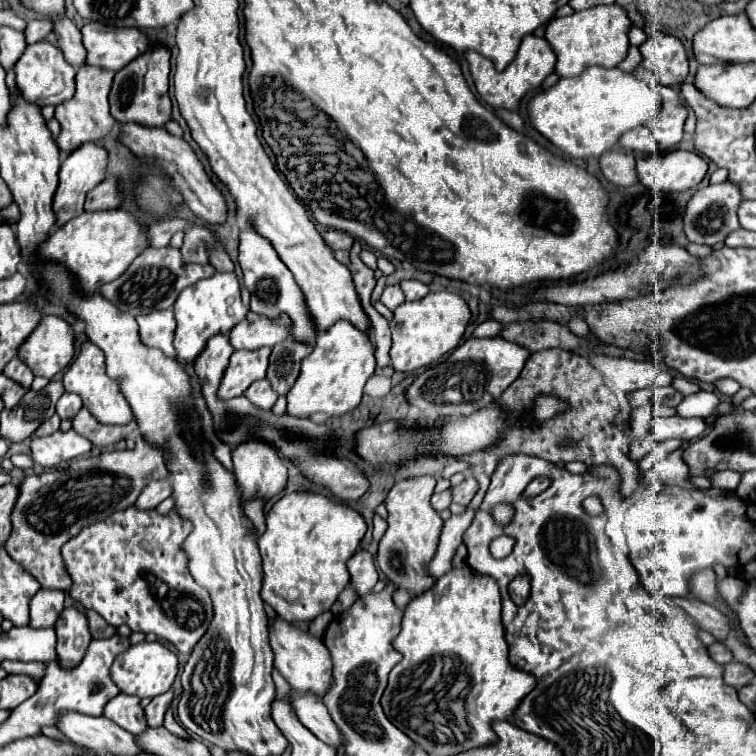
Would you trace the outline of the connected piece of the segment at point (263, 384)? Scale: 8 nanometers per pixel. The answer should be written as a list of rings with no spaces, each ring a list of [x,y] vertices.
[[[266,378],[256,380],[256,382],[246,390],[244,396],[246,396],[252,404],[256,404],[256,406],[260,406],[260,408],[266,408],[266,410],[270,410],[270,408],[274,406],[274,402],[278,400],[278,394],[270,388],[270,384],[268,384]]]

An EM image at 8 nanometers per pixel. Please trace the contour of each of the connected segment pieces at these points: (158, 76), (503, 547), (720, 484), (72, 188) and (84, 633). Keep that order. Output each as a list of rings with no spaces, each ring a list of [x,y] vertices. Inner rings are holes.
[[[152,46],[142,56],[134,58],[116,76],[110,92],[110,112],[116,122],[136,122],[142,126],[164,126],[170,120],[172,102],[168,96],[170,78],[170,50],[164,46]]]
[[[502,535],[491,542],[489,549],[493,557],[503,558],[512,552],[514,544],[512,537]]]
[[[714,472],[714,476],[710,476],[712,486],[720,488],[720,490],[736,490],[740,484],[740,474],[738,472]]]
[[[86,142],[80,148],[76,148],[74,152],[70,152],[70,156],[62,162],[60,166],[60,184],[58,190],[54,194],[54,204],[52,210],[56,214],[56,228],[64,226],[66,222],[70,222],[72,218],[80,216],[84,212],[84,200],[86,194],[104,180],[104,168],[108,162],[108,154],[104,148],[96,146],[94,142]]]
[[[64,608],[54,628],[58,634],[58,662],[62,668],[72,668],[82,660],[92,640],[86,614],[78,608]]]

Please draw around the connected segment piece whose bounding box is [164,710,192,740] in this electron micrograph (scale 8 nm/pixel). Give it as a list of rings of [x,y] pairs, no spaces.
[[[168,710],[166,712],[166,718],[164,718],[164,728],[170,732],[170,734],[174,734],[174,736],[178,736],[178,738],[192,738],[190,734],[188,734],[188,730],[180,724],[180,722],[176,722],[176,718],[172,716],[172,710]]]

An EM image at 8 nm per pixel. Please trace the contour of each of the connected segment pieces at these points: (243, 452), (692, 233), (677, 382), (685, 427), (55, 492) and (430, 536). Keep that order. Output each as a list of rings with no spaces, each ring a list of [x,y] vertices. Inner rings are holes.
[[[244,440],[232,450],[234,474],[246,498],[272,498],[286,486],[286,464],[264,440]]]
[[[730,180],[720,184],[710,184],[706,188],[700,188],[692,200],[686,206],[684,212],[684,232],[690,242],[696,244],[716,244],[724,240],[730,232],[740,230],[738,224],[738,204],[742,204],[742,194],[738,184],[730,184]]]
[[[676,376],[676,378],[672,380],[672,386],[674,386],[678,392],[682,392],[684,396],[686,396],[686,394],[694,394],[694,392],[700,390],[696,382],[692,382],[690,378],[684,378],[684,376]]]
[[[672,416],[672,418],[652,418],[650,424],[650,434],[654,440],[666,440],[666,438],[678,438],[678,440],[692,440],[698,438],[704,430],[704,420],[700,418],[682,418],[682,416]]]
[[[142,436],[136,438],[132,450],[104,452],[100,456],[76,460],[62,472],[50,470],[26,476],[12,512],[12,532],[6,540],[6,550],[42,584],[42,588],[68,590],[70,578],[66,576],[60,548],[84,526],[108,518],[118,508],[126,510],[134,506],[146,484],[168,476],[166,452],[162,452],[162,448],[150,448]]]
[[[434,476],[402,478],[388,490],[384,500],[388,508],[388,530],[380,540],[378,568],[398,588],[406,588],[414,594],[420,594],[434,584],[434,580],[428,578],[424,572],[424,564],[434,556],[434,550],[438,546],[438,536],[444,524],[438,512],[430,506],[430,496],[434,492],[434,486],[436,486]]]

